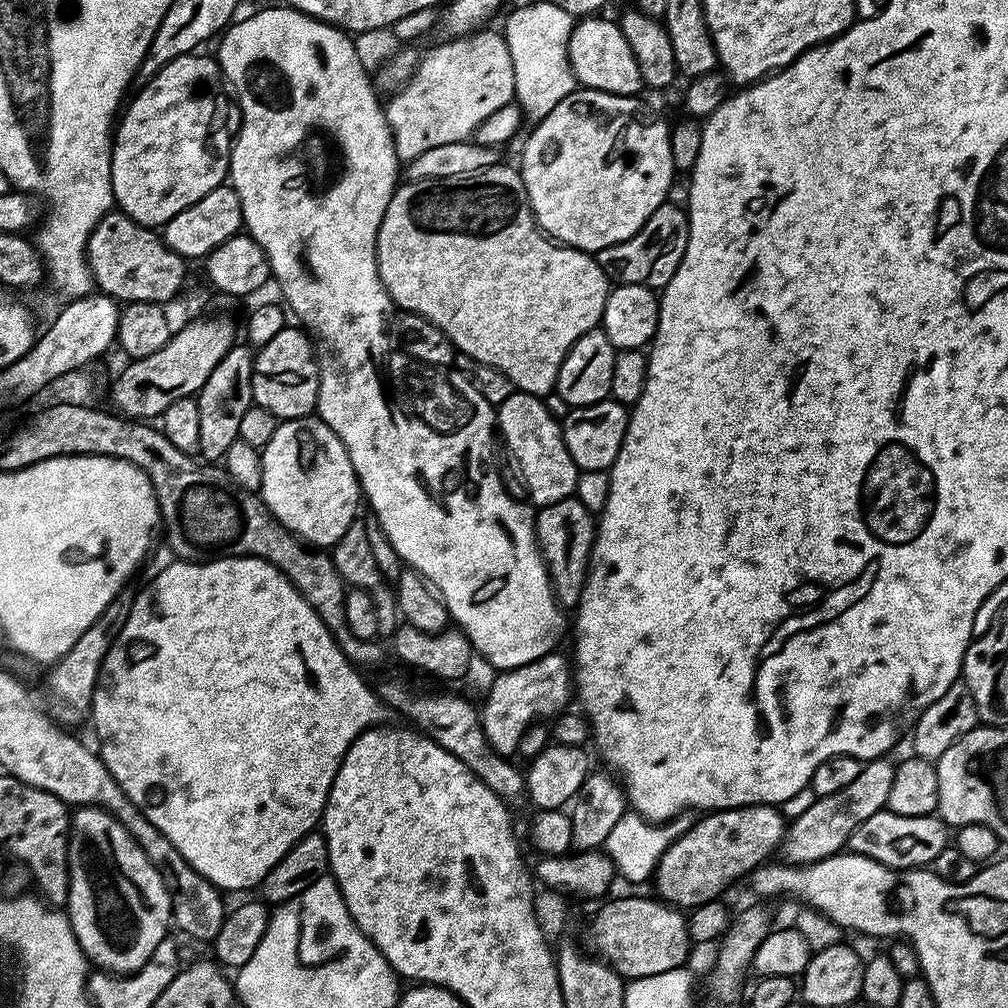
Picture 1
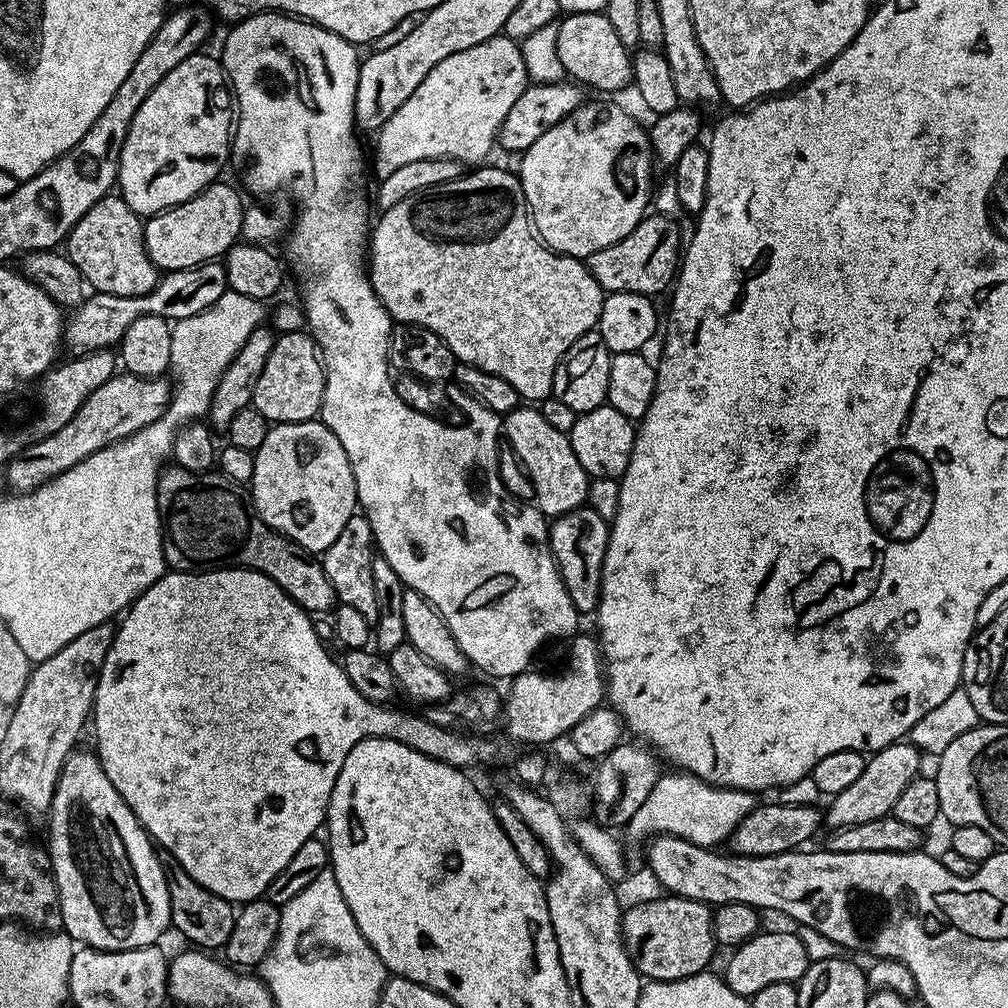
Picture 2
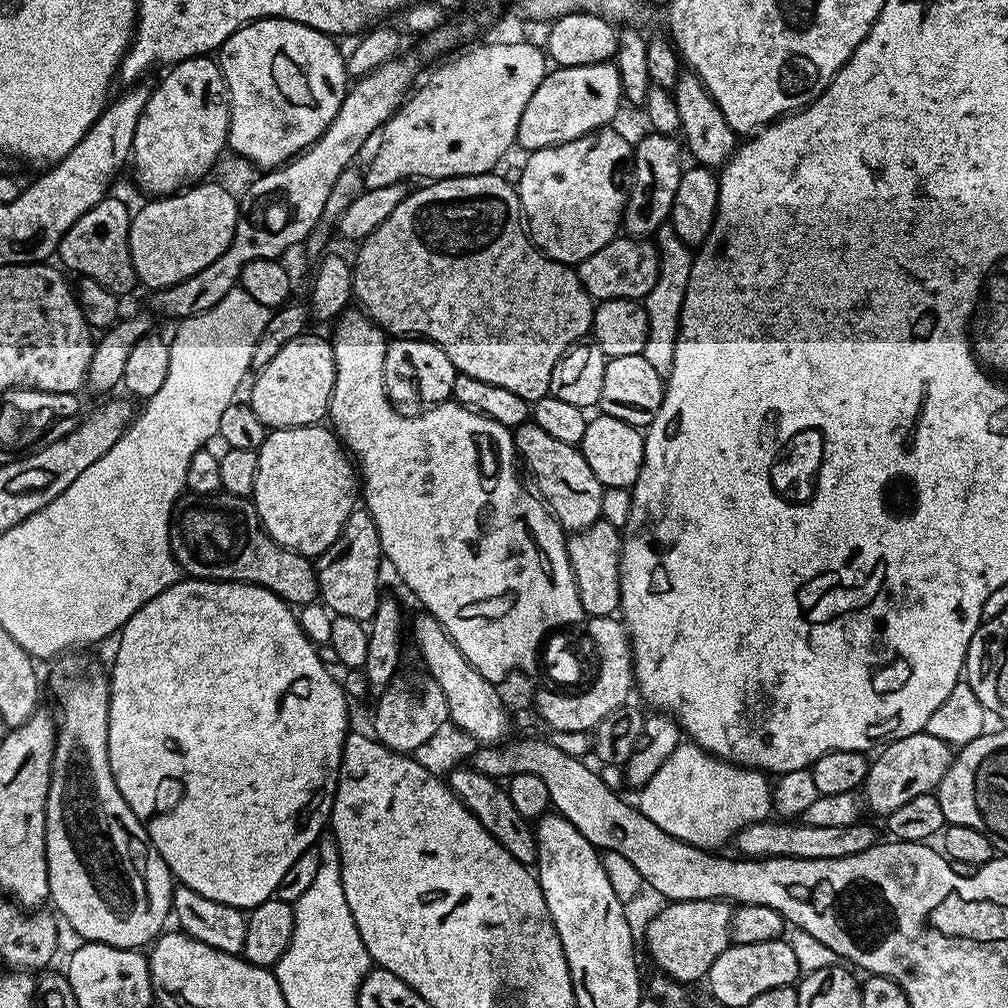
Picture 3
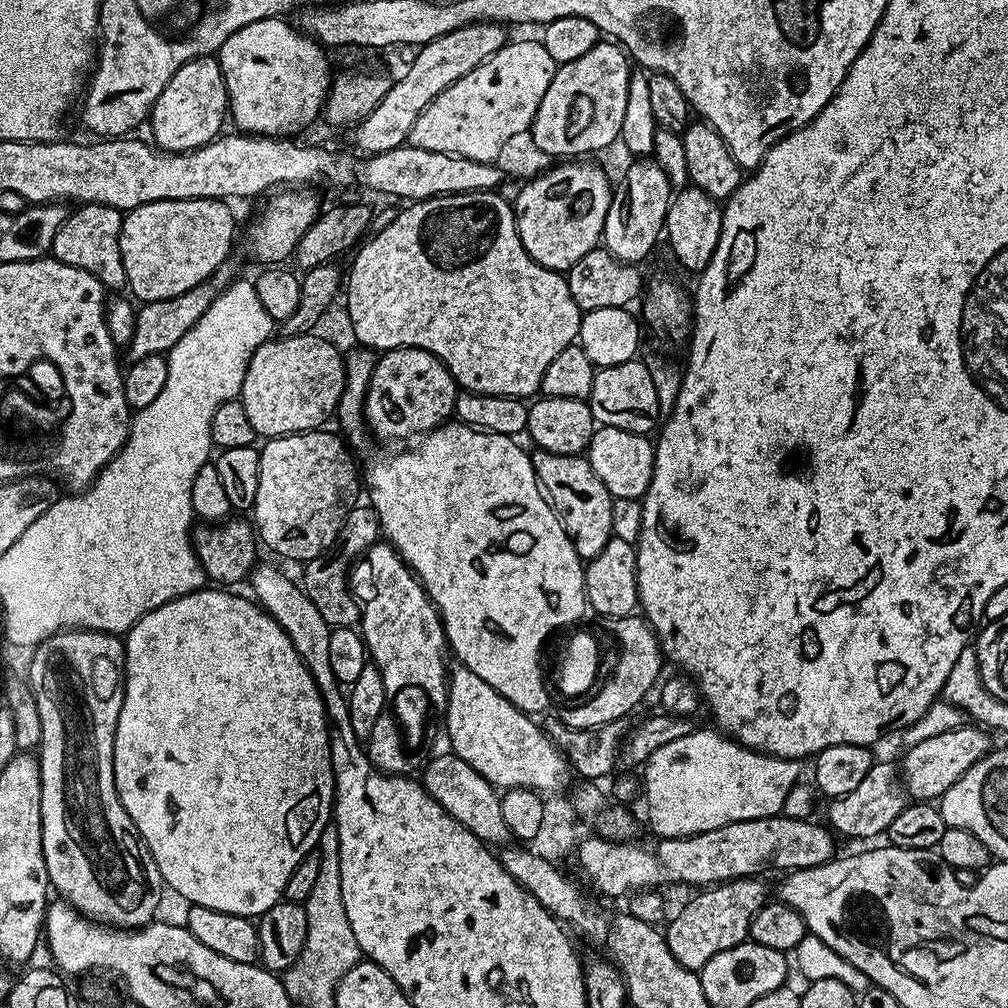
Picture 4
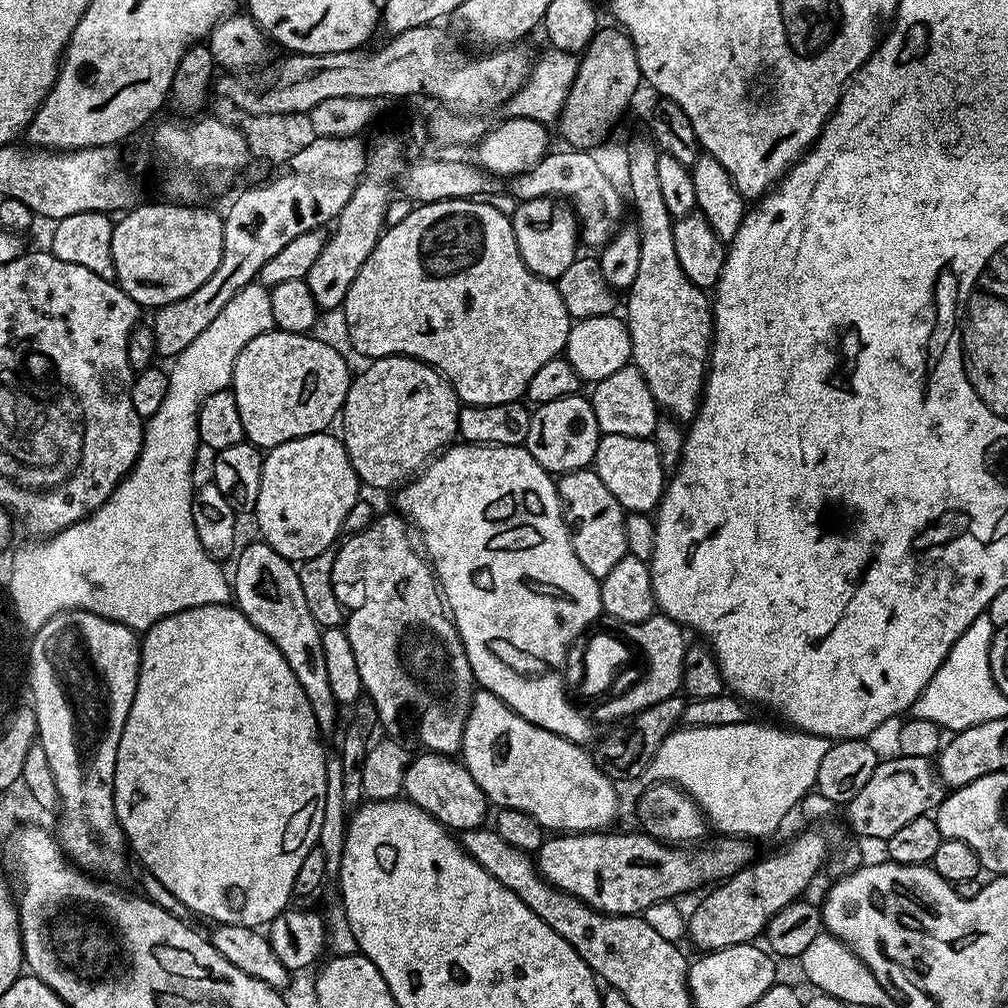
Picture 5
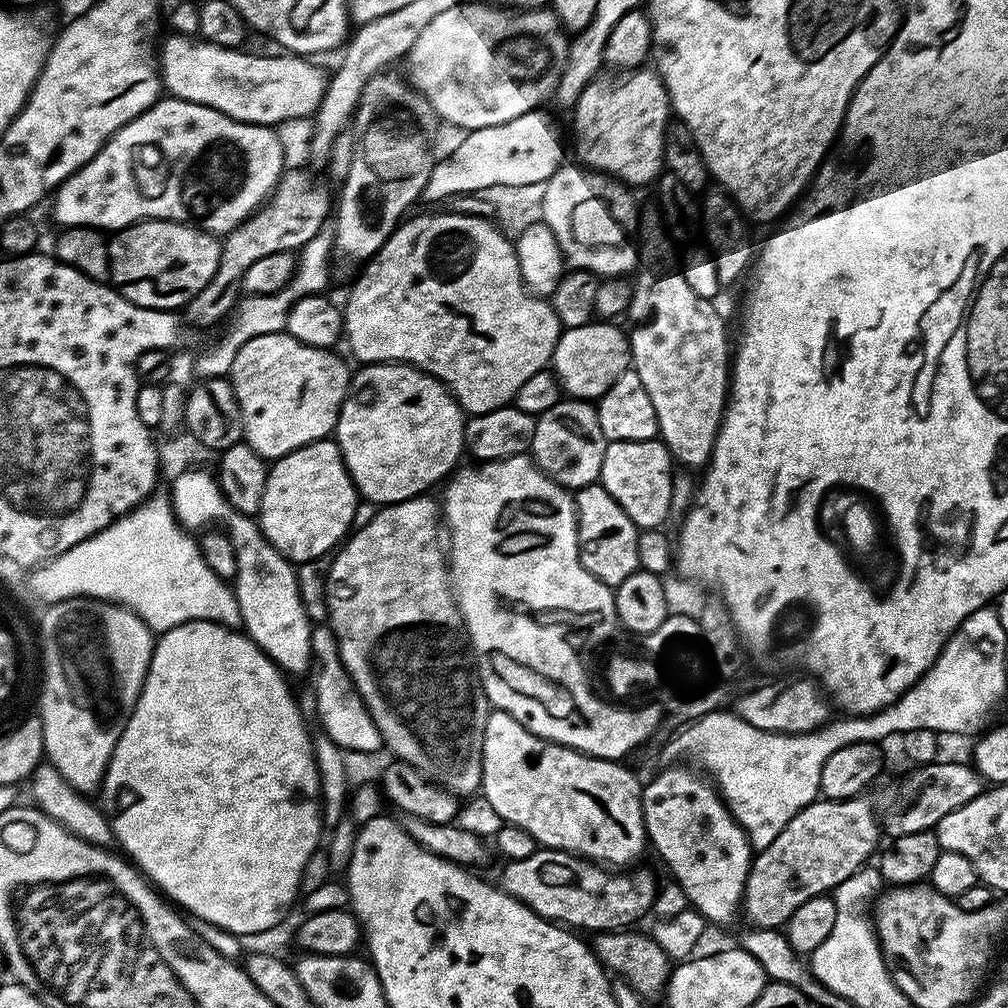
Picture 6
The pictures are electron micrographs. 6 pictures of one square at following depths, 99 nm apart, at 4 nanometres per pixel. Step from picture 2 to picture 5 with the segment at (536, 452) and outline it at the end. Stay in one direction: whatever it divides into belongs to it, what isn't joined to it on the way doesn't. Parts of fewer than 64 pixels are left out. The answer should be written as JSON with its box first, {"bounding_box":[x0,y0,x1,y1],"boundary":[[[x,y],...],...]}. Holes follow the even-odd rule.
{"bounding_box":[556,467,628,578],"boundary":[[[591,467],[563,473],[556,480],[556,492],[560,496],[568,530],[572,533],[572,545],[574,554],[578,554],[578,562],[582,562],[582,566],[586,566],[586,570],[597,578],[610,574],[610,570],[614,570],[614,566],[618,566],[618,562],[628,555],[626,513],[618,498],[606,490],[606,482],[602,482]]]}

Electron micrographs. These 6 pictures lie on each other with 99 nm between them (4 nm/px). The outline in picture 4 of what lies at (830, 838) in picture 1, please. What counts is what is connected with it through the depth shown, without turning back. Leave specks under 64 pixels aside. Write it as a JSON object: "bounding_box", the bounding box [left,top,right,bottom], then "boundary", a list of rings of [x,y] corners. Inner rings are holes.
{"bounding_box":[898,726,990,802],"boundary":[[[965,726],[947,732],[937,734],[934,738],[926,738],[926,742],[918,742],[911,745],[903,753],[902,759],[898,764],[898,775],[903,783],[904,791],[913,801],[916,802],[936,802],[941,796],[974,766],[990,750],[988,744],[989,733],[980,726]]]}

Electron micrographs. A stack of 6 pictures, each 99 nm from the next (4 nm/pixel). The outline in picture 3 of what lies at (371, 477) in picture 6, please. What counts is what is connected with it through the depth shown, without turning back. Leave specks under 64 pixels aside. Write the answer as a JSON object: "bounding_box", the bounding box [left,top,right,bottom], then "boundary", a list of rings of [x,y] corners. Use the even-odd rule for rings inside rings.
{"bounding_box":[384,335,457,406],"boundary":[[[413,335],[388,340],[386,362],[384,363],[384,388],[388,392],[388,399],[393,402],[401,400],[402,403],[408,404],[413,400],[416,404],[422,404],[420,406],[443,404],[451,397],[454,378],[457,374],[454,362],[450,362],[450,358],[446,358],[446,350],[442,350],[433,340],[425,340]]]}

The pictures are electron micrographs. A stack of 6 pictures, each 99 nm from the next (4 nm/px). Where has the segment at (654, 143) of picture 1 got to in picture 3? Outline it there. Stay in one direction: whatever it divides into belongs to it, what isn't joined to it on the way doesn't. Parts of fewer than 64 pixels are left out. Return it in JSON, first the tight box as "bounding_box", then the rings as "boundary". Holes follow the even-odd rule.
{"bounding_box":[518,127,634,266],"boundary":[[[603,127],[565,144],[529,152],[529,161],[518,172],[520,211],[526,221],[526,231],[533,245],[552,260],[569,266],[578,265],[590,258],[590,254],[615,240],[621,231],[626,199],[626,169],[632,159],[634,144],[622,133],[615,132],[614,128]]]}

